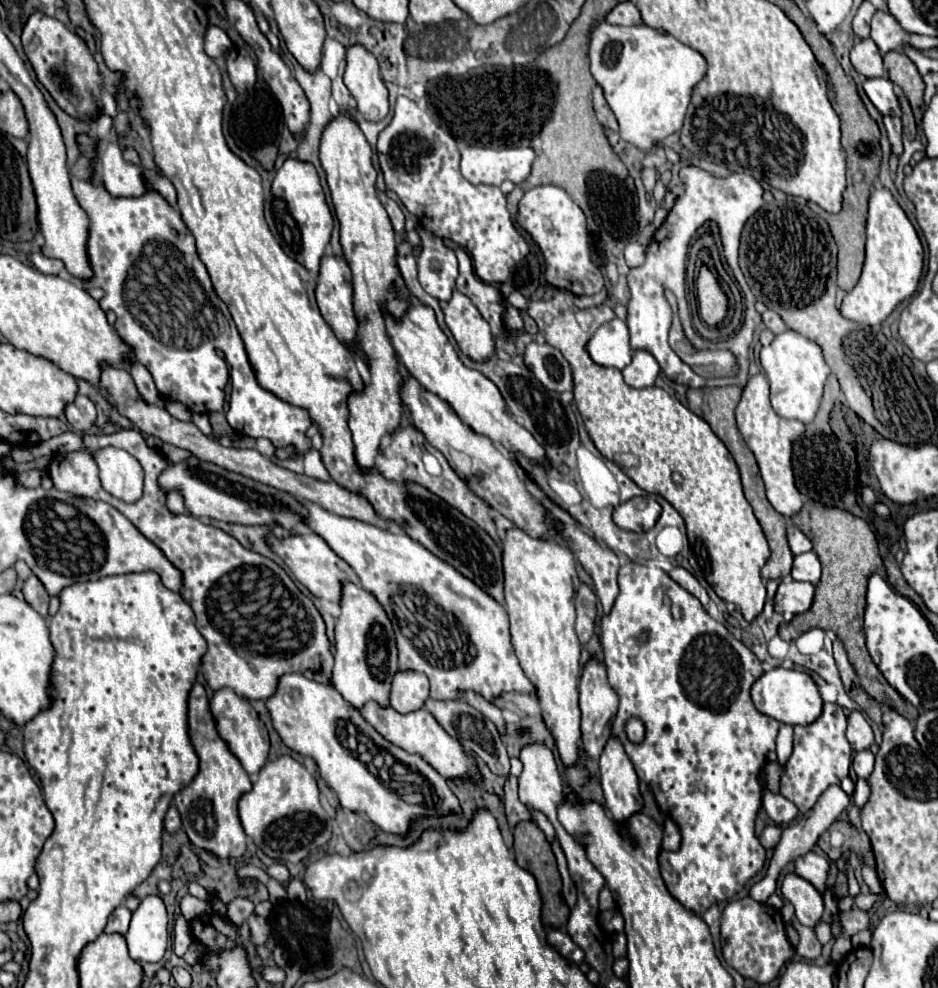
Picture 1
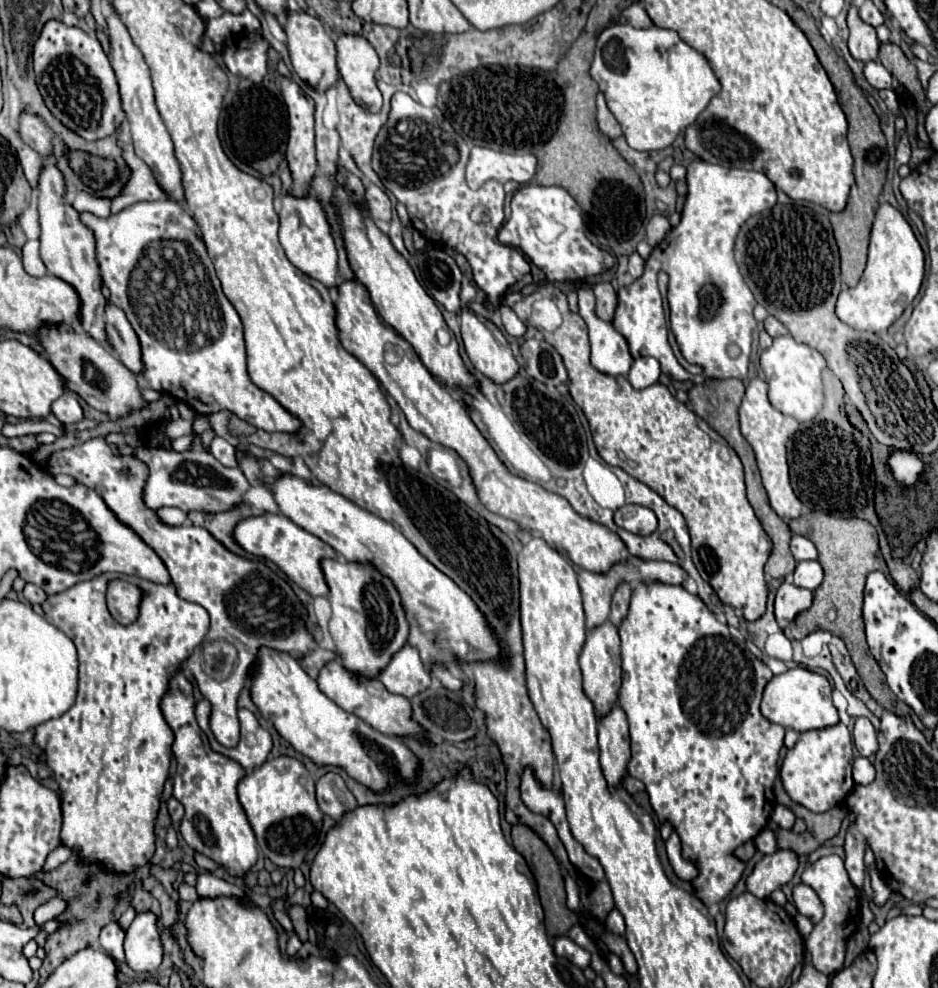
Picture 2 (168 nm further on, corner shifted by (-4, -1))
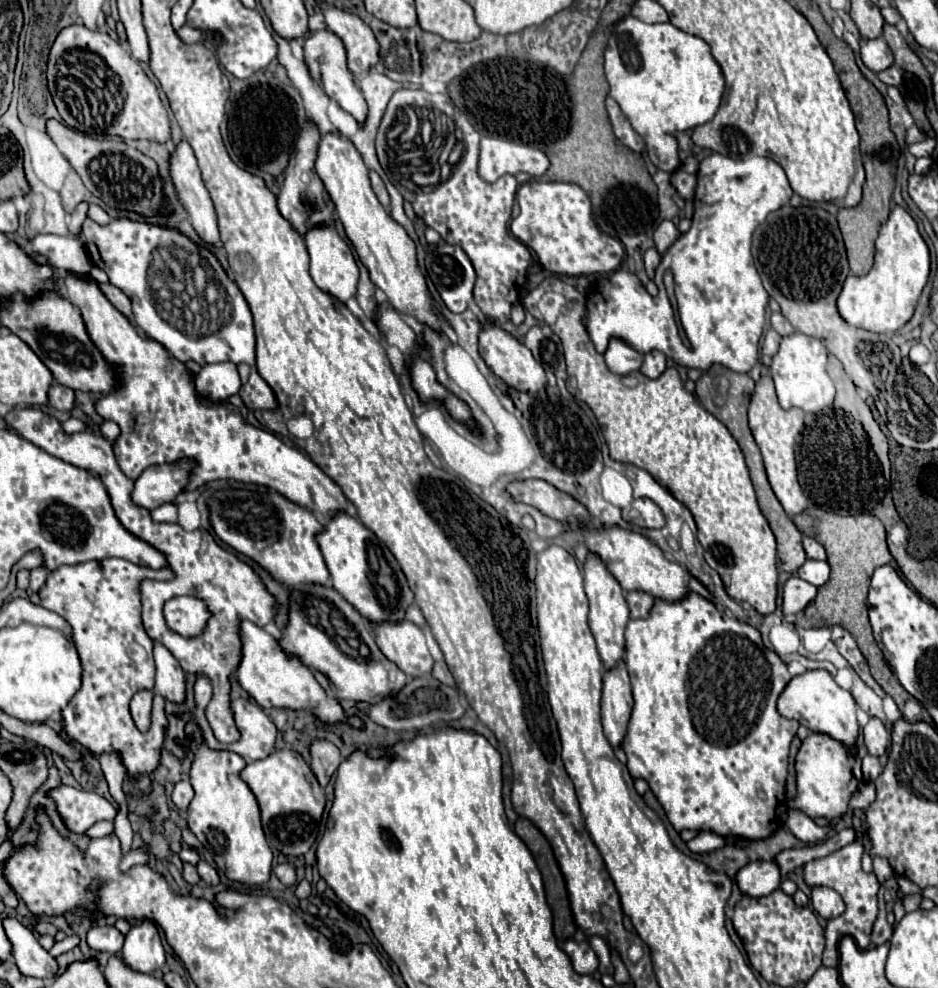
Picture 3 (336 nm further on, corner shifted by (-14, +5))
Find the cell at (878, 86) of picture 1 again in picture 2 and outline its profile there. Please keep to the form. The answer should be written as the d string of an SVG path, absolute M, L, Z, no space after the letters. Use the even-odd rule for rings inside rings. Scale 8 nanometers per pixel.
M878 60L864 62L864 76L866 76L866 80L868 80L874 88L878 88L878 90L892 86L892 74L890 74Z

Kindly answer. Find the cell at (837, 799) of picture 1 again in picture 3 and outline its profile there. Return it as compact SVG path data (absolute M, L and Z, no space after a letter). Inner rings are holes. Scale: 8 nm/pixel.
M774 860L750 862L736 874L736 882L748 896L768 896L780 886L780 866Z

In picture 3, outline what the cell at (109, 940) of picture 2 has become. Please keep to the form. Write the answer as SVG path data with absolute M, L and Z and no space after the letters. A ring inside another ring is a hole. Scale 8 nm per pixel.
M94 926L88 932L88 946L98 952L118 954L124 946L124 936L114 926Z

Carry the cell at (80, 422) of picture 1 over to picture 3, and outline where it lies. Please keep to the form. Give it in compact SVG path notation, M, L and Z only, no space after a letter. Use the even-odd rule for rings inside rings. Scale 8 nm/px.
M52 384L48 398L50 398L50 406L54 406L60 412L70 412L74 408L74 400L76 400L74 390L70 390L62 384Z

